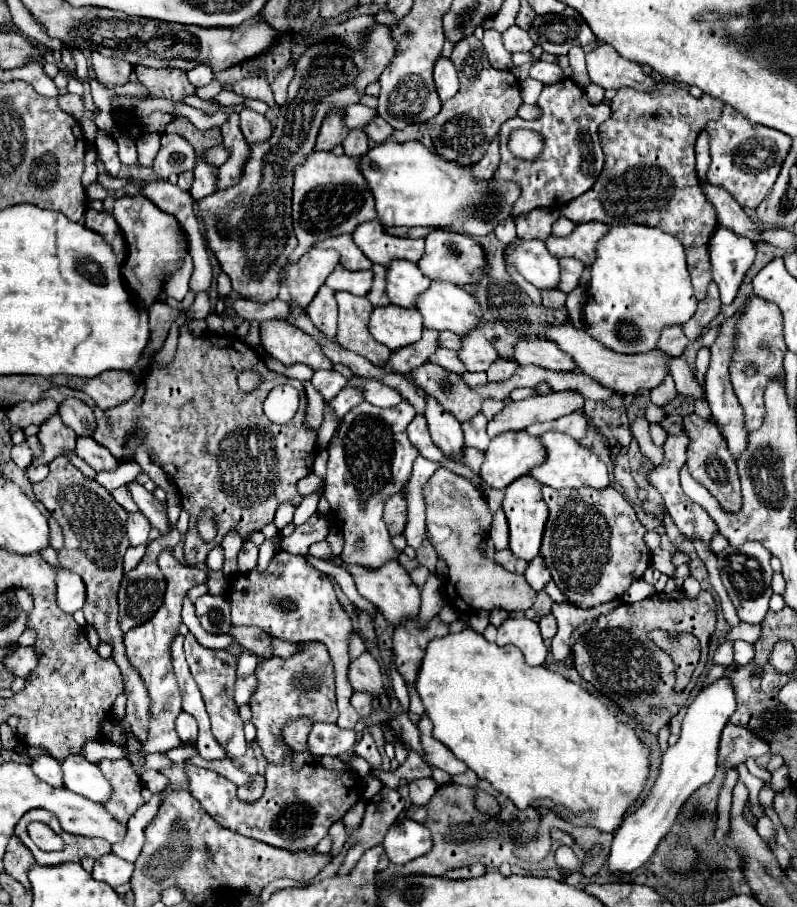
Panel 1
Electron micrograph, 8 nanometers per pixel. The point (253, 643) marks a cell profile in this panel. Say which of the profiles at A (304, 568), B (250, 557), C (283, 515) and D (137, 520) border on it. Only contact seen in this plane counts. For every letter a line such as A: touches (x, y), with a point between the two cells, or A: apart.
A: touches (254, 626)
B: apart
C: apart
D: apart

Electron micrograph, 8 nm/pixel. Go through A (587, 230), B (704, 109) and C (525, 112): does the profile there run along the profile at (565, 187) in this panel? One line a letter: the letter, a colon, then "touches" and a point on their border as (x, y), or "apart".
A: apart
B: touches (603, 162)
C: touches (534, 119)

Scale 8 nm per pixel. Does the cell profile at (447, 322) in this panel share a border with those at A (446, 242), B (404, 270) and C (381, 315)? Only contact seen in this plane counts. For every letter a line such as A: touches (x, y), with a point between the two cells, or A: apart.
A: touches (448, 281)
B: touches (421, 292)
C: touches (421, 315)

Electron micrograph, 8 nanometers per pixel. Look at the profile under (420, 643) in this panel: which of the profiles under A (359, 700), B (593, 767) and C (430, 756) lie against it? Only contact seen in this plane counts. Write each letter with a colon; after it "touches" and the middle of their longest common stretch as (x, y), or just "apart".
A: apart
B: touches (423, 655)
C: apart

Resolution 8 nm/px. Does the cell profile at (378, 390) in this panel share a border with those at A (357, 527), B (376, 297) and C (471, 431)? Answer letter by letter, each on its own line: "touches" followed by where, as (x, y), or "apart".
A: touches (381, 406)
B: apart
C: apart

